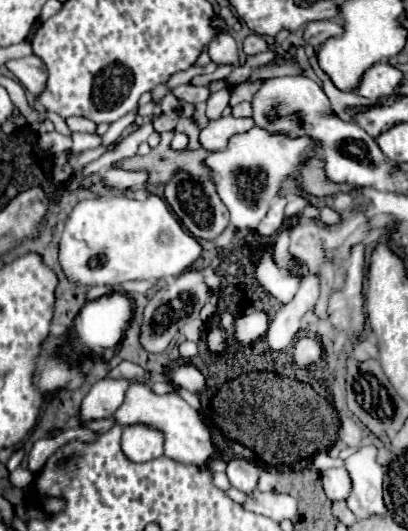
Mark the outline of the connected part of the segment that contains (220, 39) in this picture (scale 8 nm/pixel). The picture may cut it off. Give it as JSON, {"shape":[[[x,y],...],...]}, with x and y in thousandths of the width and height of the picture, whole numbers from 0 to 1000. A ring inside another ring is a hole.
{"shape":[[[520,30],[520,53],[529,56],[529,72],[510,83],[510,102],[520,117],[554,121],[569,117],[583,124],[583,87],[578,75],[564,68],[554,41],[539,30]]]}

